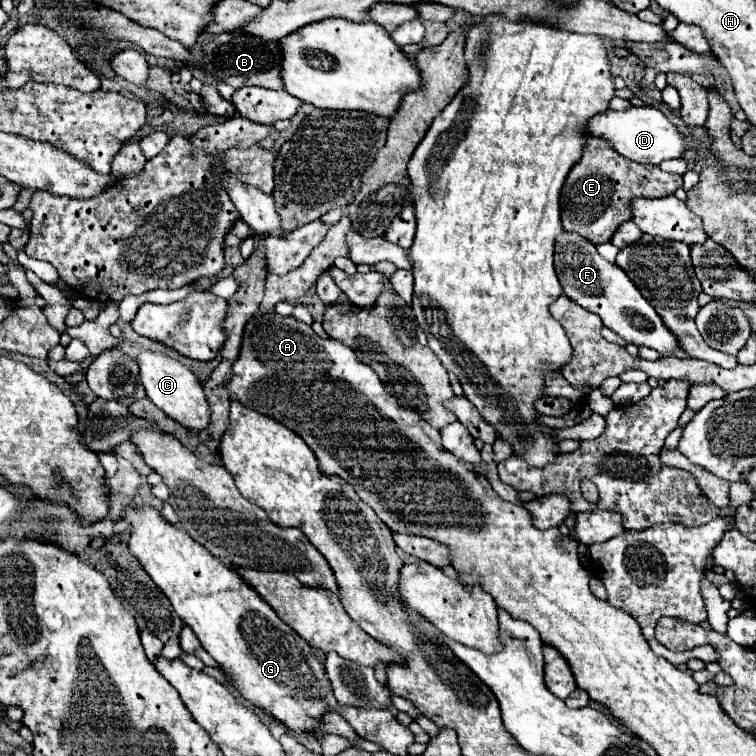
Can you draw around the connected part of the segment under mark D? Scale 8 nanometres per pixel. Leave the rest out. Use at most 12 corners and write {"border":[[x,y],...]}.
{"border":[[656,108],[604,112],[588,134],[658,166],[682,158],[688,138]]}

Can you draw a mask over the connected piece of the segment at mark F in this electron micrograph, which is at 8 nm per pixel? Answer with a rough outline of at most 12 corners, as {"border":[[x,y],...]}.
{"border":[[574,232],[556,238],[568,298],[660,358],[680,342],[632,280]]}

